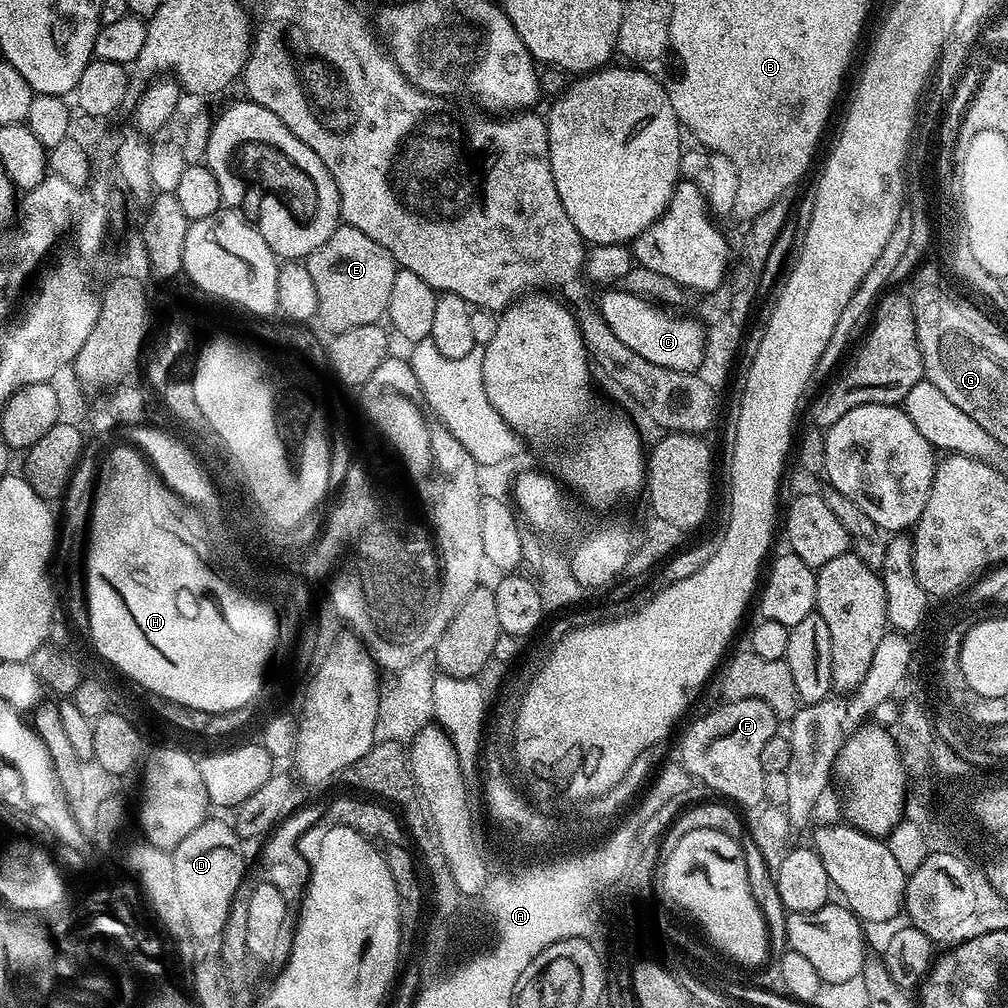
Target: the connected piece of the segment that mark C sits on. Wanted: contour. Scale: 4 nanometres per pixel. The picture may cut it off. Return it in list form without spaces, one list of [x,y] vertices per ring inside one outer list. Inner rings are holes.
[[[608,290],[598,307],[602,318],[606,318],[606,326],[614,330],[614,338],[618,342],[626,342],[634,354],[642,354],[646,362],[654,362],[654,366],[666,366],[670,370],[699,373],[700,363],[706,360],[704,329],[695,319],[683,320],[680,316],[671,316],[668,310],[651,301],[638,298],[623,290]]]

